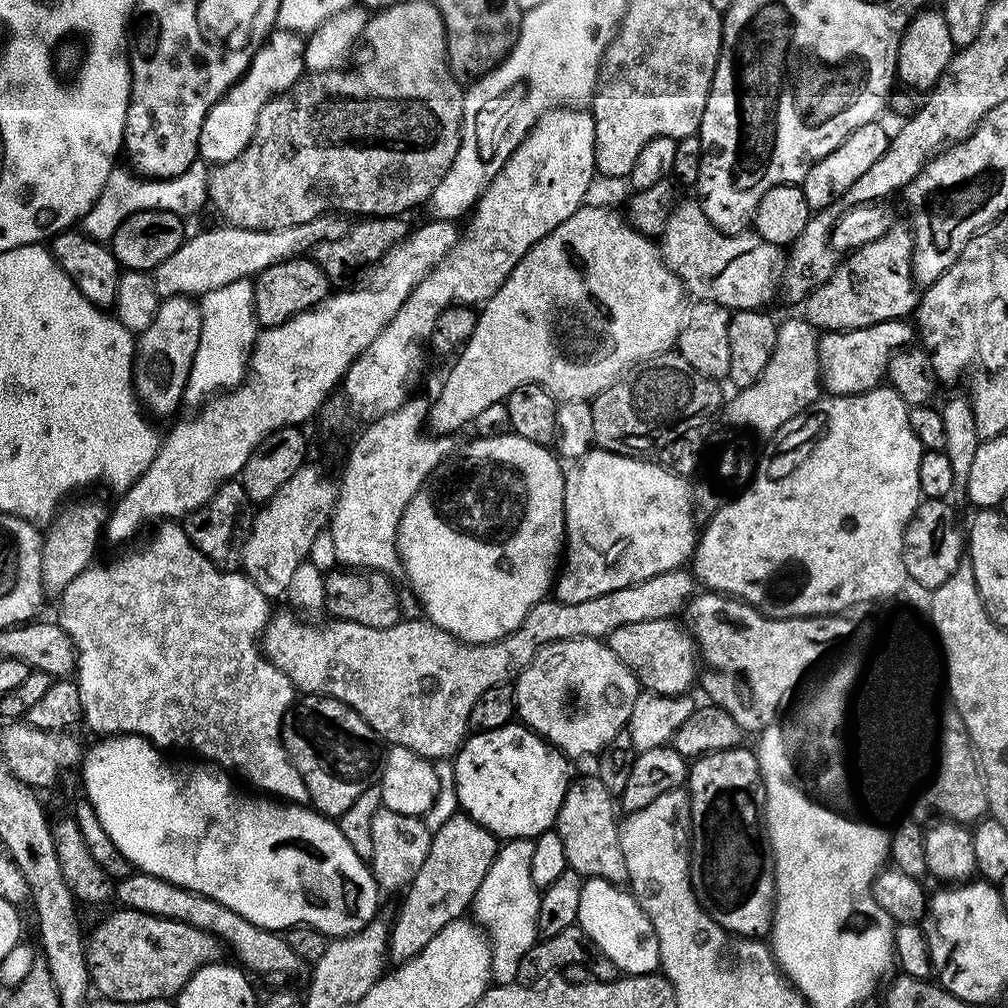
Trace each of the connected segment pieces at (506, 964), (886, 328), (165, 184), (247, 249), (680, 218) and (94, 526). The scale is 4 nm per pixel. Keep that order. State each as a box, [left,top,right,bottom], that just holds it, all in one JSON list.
[[471,839,540,984],[818,319,914,396],[82,158,210,242],[151,214,350,298],[658,199,786,310],[42,500,110,598]]

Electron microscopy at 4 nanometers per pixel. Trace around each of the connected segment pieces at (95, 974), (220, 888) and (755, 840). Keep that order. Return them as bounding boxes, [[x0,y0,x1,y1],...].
[[86,906,226,1002],[82,736,381,938],[686,746,776,937]]

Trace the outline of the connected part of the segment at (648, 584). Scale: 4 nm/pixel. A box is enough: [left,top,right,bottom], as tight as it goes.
[262,567,698,762]

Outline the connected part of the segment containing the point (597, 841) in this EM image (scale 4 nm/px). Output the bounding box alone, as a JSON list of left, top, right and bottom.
[554,774,628,886]

